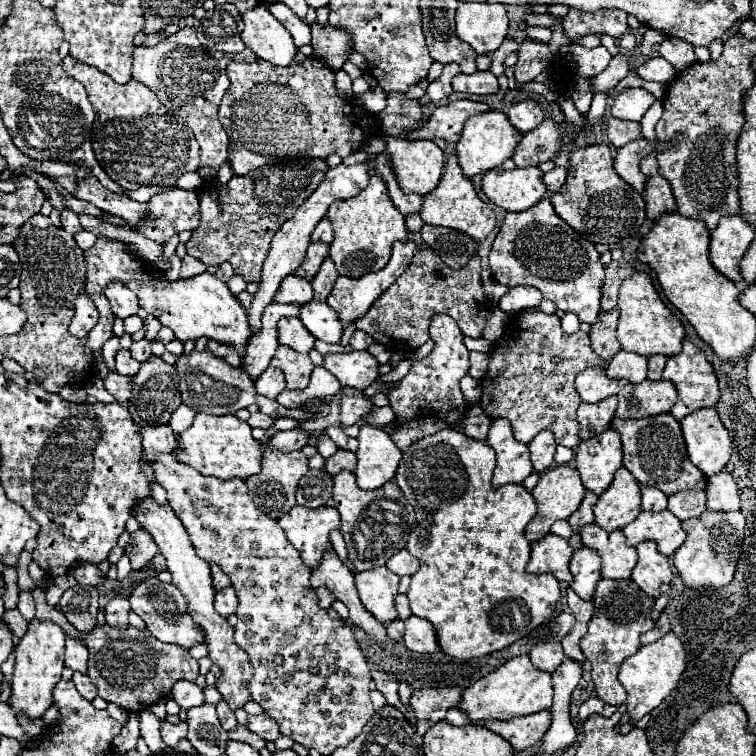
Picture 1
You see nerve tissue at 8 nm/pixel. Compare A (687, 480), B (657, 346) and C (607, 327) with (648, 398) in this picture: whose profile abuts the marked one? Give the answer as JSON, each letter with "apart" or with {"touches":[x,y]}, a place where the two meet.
{"A":{"touches":[641,417]},"B":"apart","C":"apart"}

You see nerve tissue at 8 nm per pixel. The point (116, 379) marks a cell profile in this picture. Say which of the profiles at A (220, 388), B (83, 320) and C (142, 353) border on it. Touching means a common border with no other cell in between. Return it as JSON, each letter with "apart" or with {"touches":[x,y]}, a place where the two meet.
{"A":"apart","B":"apart","C":"apart"}

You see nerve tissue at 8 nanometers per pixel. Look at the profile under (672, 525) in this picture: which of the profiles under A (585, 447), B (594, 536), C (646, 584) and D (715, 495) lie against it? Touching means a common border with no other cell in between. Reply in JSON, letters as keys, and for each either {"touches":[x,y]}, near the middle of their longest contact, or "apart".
{"A":"apart","B":{"touches":[626,541]},"C":{"touches":[656,546]},"D":"apart"}

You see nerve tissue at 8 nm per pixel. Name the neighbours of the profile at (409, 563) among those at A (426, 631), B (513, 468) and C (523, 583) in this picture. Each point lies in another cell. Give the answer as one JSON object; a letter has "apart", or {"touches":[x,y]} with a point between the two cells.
{"A":"apart","B":"apart","C":{"touches":[416,558]}}

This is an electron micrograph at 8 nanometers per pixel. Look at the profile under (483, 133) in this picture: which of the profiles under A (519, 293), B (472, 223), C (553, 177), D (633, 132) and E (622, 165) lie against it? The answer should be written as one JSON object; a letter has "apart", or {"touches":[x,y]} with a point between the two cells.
{"A":"apart","B":{"touches":[460,167]},"C":"apart","D":"apart","E":"apart"}

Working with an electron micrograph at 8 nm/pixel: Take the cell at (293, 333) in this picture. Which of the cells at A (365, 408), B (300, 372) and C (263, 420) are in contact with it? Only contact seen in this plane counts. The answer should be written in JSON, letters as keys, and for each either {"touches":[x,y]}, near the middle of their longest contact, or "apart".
{"A":"apart","B":{"touches":[293,349]},"C":"apart"}

